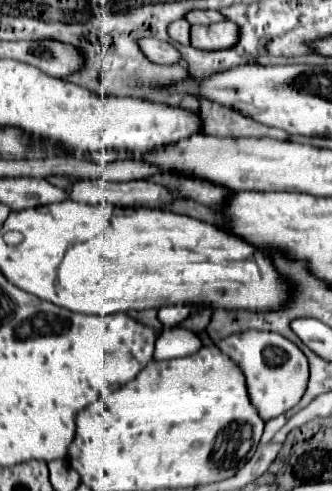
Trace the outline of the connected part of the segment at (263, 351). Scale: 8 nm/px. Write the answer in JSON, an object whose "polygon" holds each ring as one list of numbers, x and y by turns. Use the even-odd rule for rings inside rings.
{"polygon":[[247,331,231,335,217,345,243,369,247,377,249,399,265,421,295,407,303,397,309,377,307,357,303,355,303,351,299,351,295,343,291,343,283,335,271,331]]}

